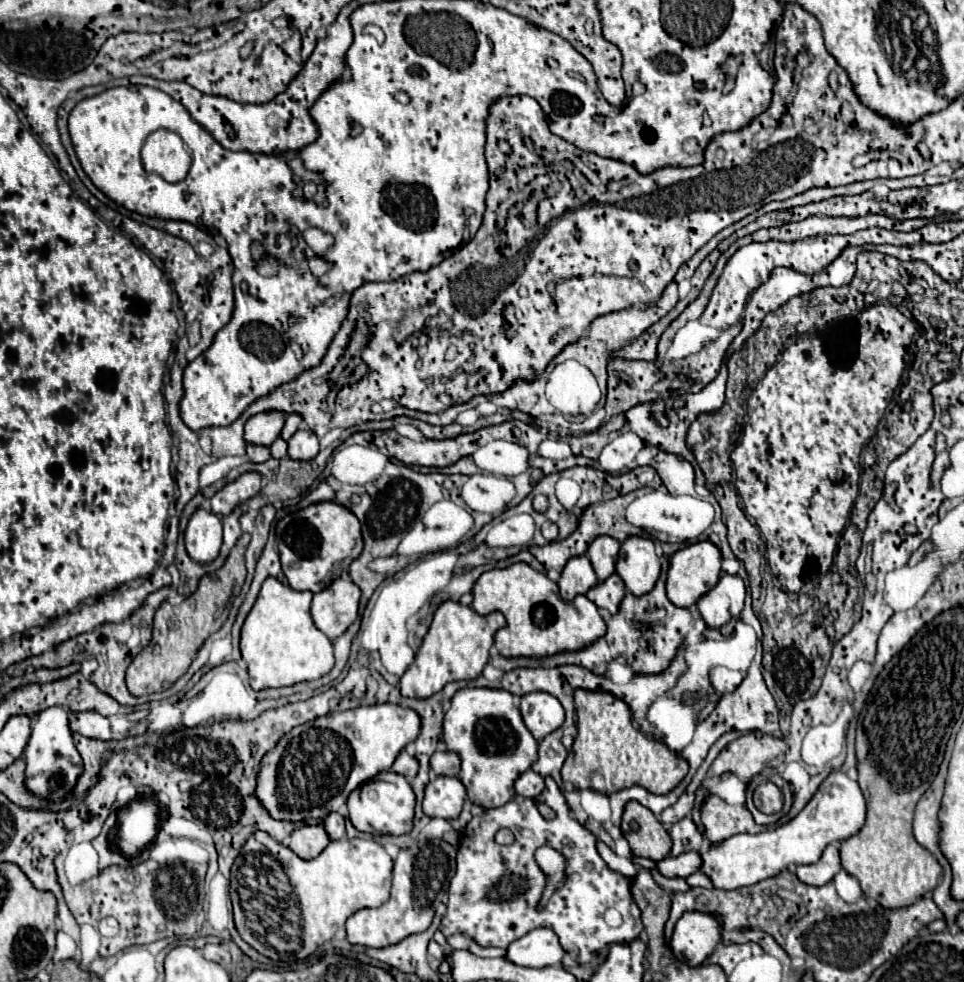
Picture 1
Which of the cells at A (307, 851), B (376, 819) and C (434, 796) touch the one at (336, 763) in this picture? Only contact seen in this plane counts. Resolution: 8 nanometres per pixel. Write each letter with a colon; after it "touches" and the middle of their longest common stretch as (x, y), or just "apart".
A: touches (308, 822)
B: touches (355, 789)
C: apart

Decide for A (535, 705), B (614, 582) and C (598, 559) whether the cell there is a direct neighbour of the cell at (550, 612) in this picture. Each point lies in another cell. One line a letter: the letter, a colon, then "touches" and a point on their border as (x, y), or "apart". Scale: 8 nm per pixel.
A: apart
B: touches (594, 604)
C: apart

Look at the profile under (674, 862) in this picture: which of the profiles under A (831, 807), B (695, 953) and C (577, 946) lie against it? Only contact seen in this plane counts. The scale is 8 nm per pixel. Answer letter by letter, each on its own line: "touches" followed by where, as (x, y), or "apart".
A: touches (702, 861)
B: apart
C: apart

